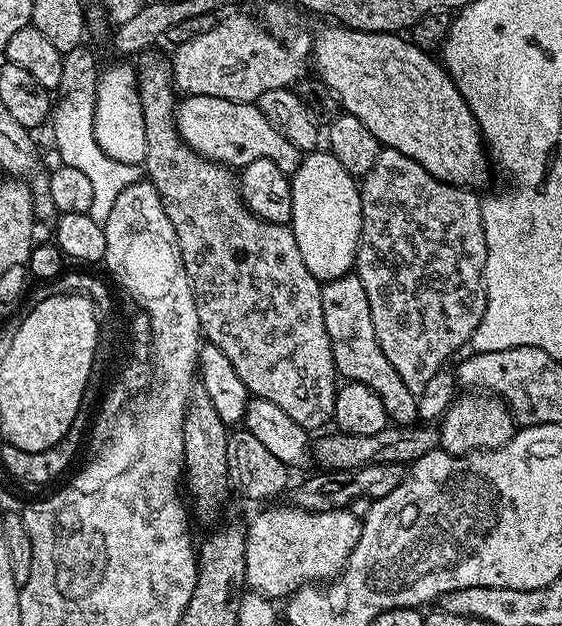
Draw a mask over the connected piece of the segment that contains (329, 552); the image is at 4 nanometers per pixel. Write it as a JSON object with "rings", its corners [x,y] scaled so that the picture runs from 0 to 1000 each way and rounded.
{"rings":[[[511,804],[498,813],[473,813],[454,823],[452,834],[443,834],[438,847],[438,935],[470,954],[509,957],[539,935],[593,925],[609,914],[642,853],[644,834],[623,819],[621,812],[548,816]]]}

